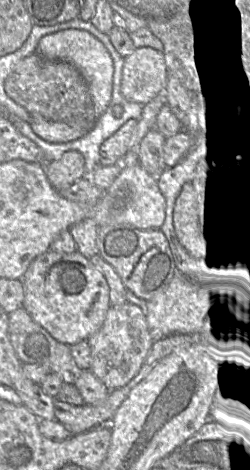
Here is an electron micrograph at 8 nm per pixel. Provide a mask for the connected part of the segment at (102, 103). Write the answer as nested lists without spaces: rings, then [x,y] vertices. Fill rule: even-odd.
[[[64,29],[43,36],[36,52],[49,60],[70,63],[78,69],[88,84],[96,117],[104,114],[112,98],[114,65],[110,52],[99,39],[85,30]]]

